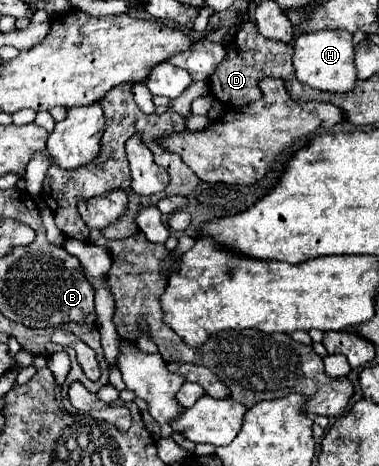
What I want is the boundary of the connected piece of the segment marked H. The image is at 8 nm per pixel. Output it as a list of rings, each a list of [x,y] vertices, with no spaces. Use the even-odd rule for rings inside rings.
[[[314,31],[304,33],[294,43],[294,69],[298,81],[318,91],[352,91],[358,77],[354,65],[352,35],[342,31]]]

